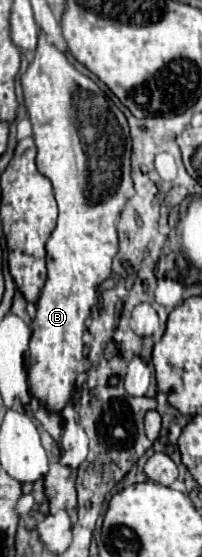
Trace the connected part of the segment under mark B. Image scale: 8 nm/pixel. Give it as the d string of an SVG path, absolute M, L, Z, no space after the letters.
M40 32L38 46L32 64L22 74L24 102L34 128L34 142L38 148L36 166L50 178L58 202L58 224L46 244L48 256L48 280L36 302L36 316L32 320L32 336L28 348L28 382L32 396L50 412L62 412L68 402L72 402L78 376L90 370L90 360L84 354L84 332L86 320L92 306L98 300L98 286L112 272L112 258L118 252L116 222L124 204L134 196L134 186L130 178L130 132L122 110L106 96L106 92L88 76L78 72L54 44L46 40Z

